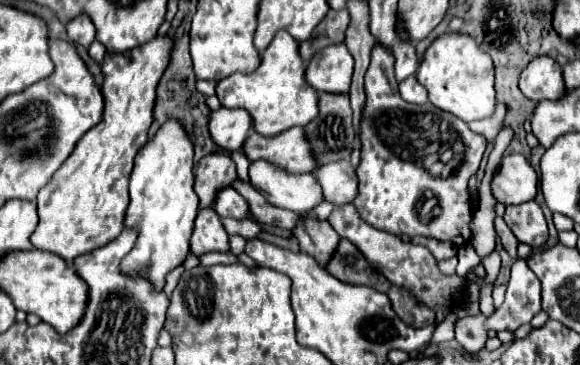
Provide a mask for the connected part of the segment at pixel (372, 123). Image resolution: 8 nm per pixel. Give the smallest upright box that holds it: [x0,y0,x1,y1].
[354,43,486,247]

